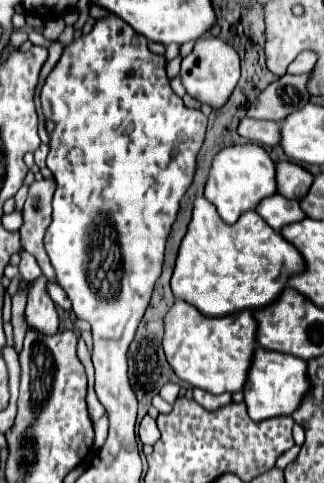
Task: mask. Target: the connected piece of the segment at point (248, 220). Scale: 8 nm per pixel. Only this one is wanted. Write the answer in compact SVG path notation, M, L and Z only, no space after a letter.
M197 198L193 220L181 242L171 290L179 300L191 302L207 316L227 316L241 310L259 310L279 298L287 280L305 268L299 250L257 214L243 214L239 222L225 224L207 198Z

